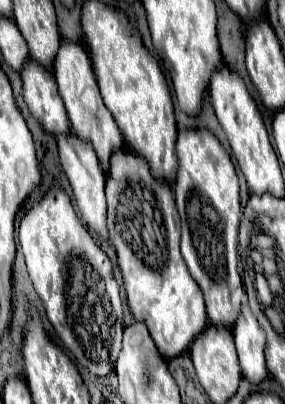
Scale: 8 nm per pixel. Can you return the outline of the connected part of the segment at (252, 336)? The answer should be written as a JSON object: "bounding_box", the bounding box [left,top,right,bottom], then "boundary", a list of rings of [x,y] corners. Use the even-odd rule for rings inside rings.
{"bounding_box":[233,304,267,384],"boundary":[[[247,304],[241,308],[239,318],[233,326],[233,338],[235,338],[243,378],[247,378],[253,384],[259,384],[267,376],[267,366],[263,358],[265,332],[259,328]]]}

